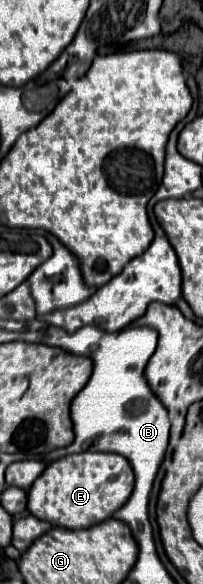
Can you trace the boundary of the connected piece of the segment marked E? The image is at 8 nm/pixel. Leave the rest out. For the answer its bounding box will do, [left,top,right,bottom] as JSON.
[29,452,135,528]

